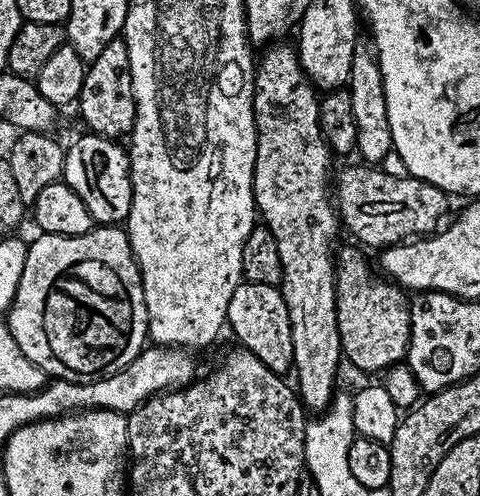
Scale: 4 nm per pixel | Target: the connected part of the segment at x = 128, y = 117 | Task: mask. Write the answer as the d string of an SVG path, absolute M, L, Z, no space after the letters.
M121 37L112 39L104 52L100 52L100 56L96 56L96 60L87 65L76 109L82 113L82 118L86 121L85 129L91 134L118 140L121 139L121 134L123 137L133 130L136 104L132 92L132 72L128 64L128 48Z

